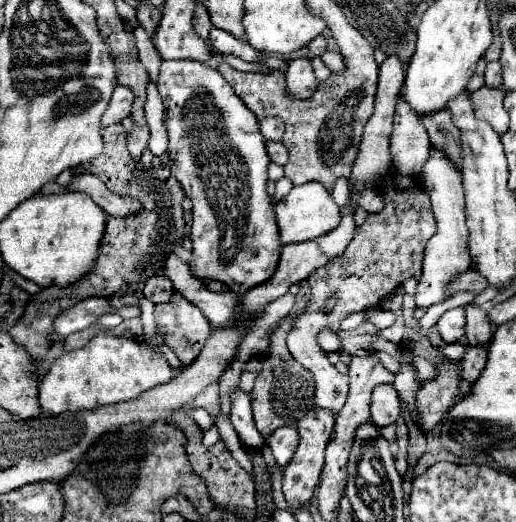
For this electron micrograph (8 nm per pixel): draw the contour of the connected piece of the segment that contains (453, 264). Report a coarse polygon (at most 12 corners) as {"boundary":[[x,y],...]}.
{"boundary":[[432,153],[422,185],[438,225],[414,295],[420,309],[450,297],[470,267],[460,171]]}

